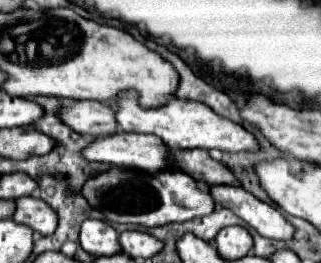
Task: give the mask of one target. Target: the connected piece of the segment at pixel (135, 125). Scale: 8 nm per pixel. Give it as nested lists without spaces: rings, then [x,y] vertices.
[[[123,92],[115,104],[117,110],[117,124],[123,132],[141,132],[141,134],[155,134],[159,136],[171,150],[189,150],[189,148],[203,148],[203,150],[221,150],[221,152],[257,152],[259,142],[257,138],[247,132],[241,124],[231,122],[215,114],[209,106],[193,100],[171,98],[161,108],[141,108],[137,104],[135,92]]]

